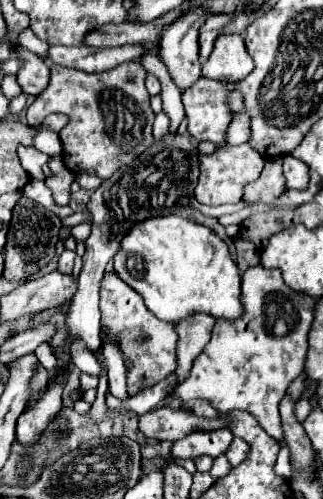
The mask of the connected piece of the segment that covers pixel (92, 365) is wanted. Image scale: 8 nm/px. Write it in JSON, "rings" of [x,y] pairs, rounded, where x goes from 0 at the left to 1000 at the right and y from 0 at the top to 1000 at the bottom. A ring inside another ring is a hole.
{"rings":[[[232,685],[220,693],[220,717],[232,737],[245,737],[251,745],[276,745],[282,754],[313,754],[313,729],[294,721],[288,705],[276,705],[251,685]]]}

